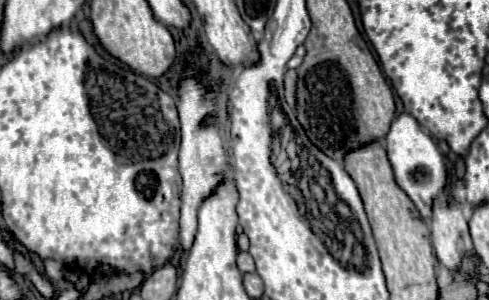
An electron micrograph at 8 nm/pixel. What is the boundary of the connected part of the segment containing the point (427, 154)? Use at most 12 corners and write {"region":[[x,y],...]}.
{"region":[[400,114],[384,146],[420,216],[446,186],[436,142]]}

